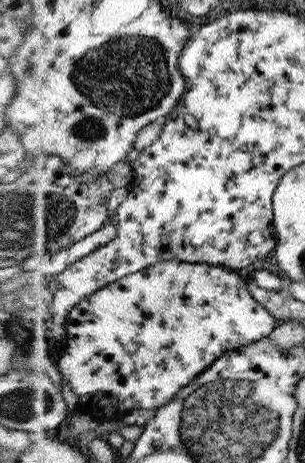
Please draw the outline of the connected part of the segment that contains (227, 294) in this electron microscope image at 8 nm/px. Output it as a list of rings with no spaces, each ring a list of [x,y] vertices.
[[[178,260],[161,261],[94,292],[70,312],[67,323],[69,348],[56,373],[69,378],[80,398],[80,410],[100,423],[131,419],[145,408],[157,411],[165,407],[229,351],[270,337],[281,324],[251,294],[250,284],[236,270]]]

